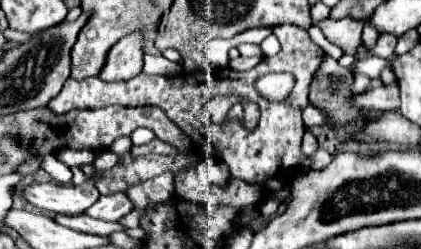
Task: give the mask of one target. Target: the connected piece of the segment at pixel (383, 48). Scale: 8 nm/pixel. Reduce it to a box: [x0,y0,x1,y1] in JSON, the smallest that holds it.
[359,35,397,59]

